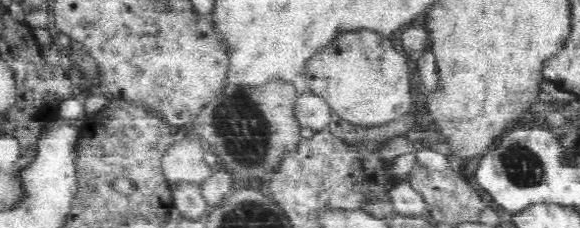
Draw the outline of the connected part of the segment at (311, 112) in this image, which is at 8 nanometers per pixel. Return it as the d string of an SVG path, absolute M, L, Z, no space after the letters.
M311 91L303 92L294 106L296 122L301 127L308 126L313 131L323 129L330 122L330 112L327 101Z

